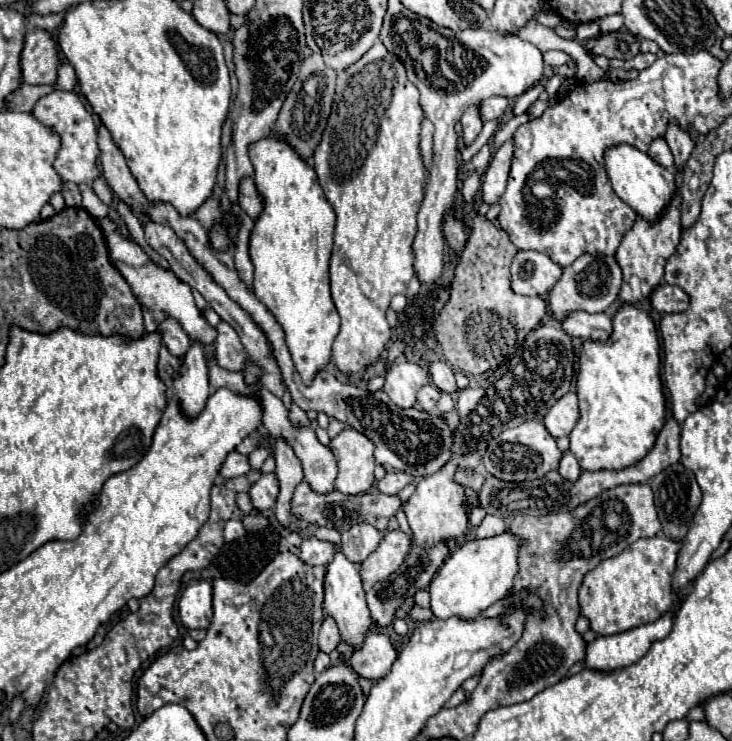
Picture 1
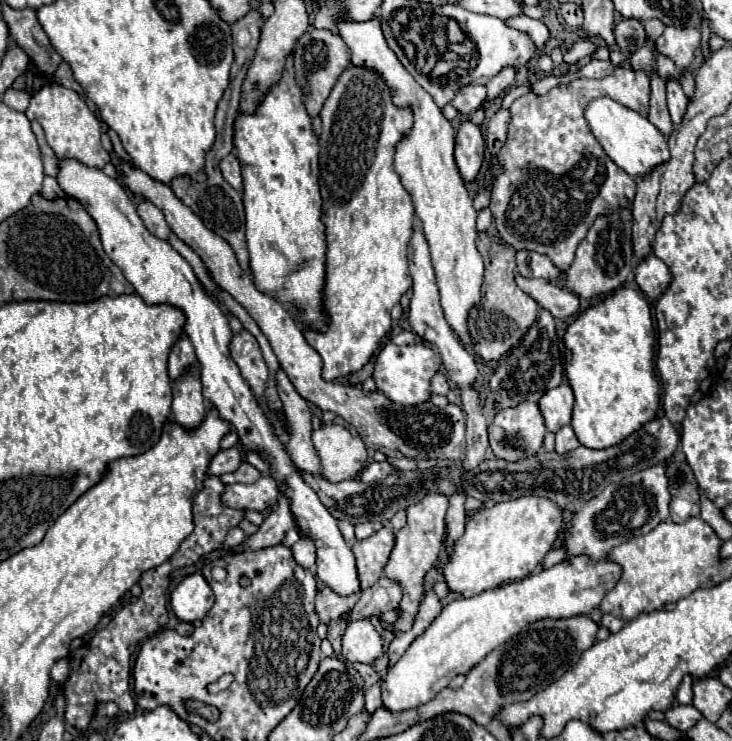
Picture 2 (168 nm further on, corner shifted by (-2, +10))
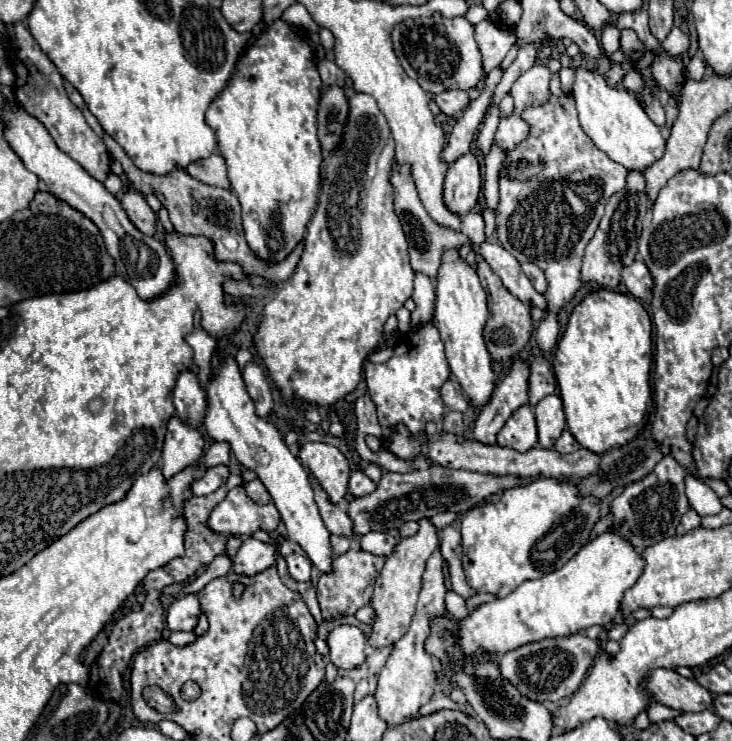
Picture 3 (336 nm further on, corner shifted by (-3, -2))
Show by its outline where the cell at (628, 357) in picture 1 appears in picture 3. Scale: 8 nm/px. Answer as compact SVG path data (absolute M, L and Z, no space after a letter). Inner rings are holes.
M601 288L601 290L593 290L589 292L577 306L575 310L571 312L569 316L569 322L565 326L565 332L557 344L557 350L555 350L555 356L553 356L553 372L555 372L555 380L557 380L557 386L559 386L559 394L561 394L561 400L563 400L563 410L565 410L565 420L567 420L567 428L569 432L575 436L575 440L583 446L583 448L589 448L591 452L607 452L609 448L615 448L615 446L623 446L627 442L631 442L637 432L647 424L649 420L649 410L653 408L653 400L651 400L651 386L649 386L649 372L651 372L651 360L653 360L653 354L651 354L651 318L649 314L645 312L645 308L631 296L625 296L621 292L613 292L613 290L607 290L607 288Z

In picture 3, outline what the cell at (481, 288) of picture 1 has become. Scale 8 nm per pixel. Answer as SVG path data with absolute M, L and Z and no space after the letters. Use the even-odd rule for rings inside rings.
M479 260L477 262L477 274L481 278L481 284L487 288L487 294L489 294L489 320L487 320L487 326L485 326L485 344L489 348L489 354L493 360L497 362L505 362L505 360L511 360L515 354L519 354L529 338L531 338L531 316L529 316L529 306L523 304L521 300L517 300L503 284L501 284L501 278L489 268L489 264L485 264L485 260Z

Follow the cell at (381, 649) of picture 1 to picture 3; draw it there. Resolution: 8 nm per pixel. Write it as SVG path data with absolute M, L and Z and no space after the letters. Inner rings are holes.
M337 626L327 636L329 658L337 668L357 668L365 662L367 636L357 626Z

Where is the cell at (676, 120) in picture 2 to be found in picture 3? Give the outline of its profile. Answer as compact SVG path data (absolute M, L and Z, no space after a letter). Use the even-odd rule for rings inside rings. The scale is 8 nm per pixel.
M661 52L653 66L655 80L665 86L669 92L675 92L677 86L681 86L681 74L683 74L683 58L681 56L669 56L667 52Z

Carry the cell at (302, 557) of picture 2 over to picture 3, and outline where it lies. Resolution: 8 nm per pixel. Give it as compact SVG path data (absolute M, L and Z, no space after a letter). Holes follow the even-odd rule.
M291 552L289 556L285 556L287 562L287 572L293 580L297 582L309 582L311 576L311 560L307 556L299 556L295 552Z

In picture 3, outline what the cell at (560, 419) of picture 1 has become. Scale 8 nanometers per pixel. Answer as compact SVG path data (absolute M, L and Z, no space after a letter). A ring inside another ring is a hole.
M557 394L545 396L535 406L535 420L537 420L539 444L543 448L551 448L555 440L561 436L561 432L565 430L565 414L563 414L561 398Z

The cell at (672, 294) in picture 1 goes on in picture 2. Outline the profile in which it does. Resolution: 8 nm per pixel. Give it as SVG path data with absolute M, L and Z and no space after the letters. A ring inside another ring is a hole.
M652 254L636 266L636 282L650 300L658 300L668 290L672 282L672 272L660 258Z

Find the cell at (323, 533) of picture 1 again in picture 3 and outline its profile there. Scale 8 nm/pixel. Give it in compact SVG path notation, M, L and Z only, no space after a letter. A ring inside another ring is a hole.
M331 536L331 548L335 554L345 554L347 550L351 550L353 542L351 538L345 538L345 536Z

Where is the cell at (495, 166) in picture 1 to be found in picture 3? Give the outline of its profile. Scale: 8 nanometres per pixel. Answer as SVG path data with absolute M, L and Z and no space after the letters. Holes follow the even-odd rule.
M469 212L463 216L463 224L461 224L461 230L471 238L471 242L479 244L485 240L483 236L483 218L479 212Z

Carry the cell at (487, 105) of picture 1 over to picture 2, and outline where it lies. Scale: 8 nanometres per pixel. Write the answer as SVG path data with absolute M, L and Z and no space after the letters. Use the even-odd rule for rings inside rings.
M482 84L464 86L452 100L452 106L464 116L472 116L484 104L486 104L486 86Z

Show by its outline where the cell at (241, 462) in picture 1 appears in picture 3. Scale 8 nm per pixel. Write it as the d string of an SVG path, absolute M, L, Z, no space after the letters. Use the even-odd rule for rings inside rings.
M213 466L213 468L207 468L205 474L197 480L191 482L191 494L193 496L207 496L211 492L215 492L225 480L229 478L229 468L227 466Z

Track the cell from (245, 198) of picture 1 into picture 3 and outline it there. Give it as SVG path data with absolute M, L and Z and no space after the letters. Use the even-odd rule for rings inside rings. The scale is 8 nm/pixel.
M213 152L207 158L201 158L201 160L191 162L185 170L187 170L189 176L193 176L199 182L205 182L209 186L219 186L219 188L227 188L227 190L231 188L229 178L227 178L225 160L217 152Z

